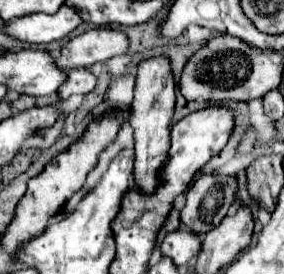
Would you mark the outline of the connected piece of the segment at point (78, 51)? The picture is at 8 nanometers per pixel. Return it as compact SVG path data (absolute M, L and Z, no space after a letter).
M92 29L68 41L62 47L62 55L56 63L64 71L76 67L90 67L94 63L102 63L126 53L128 47L130 41L126 33L114 29Z

